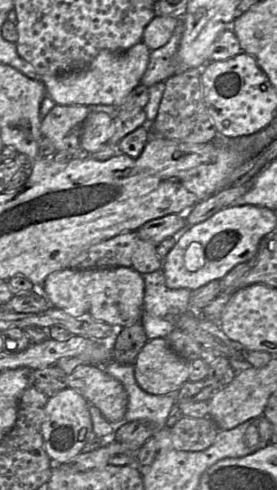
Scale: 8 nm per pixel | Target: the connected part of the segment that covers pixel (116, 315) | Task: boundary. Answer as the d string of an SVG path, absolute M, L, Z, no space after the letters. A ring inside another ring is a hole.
M126 267L102 269L63 269L47 276L42 288L54 307L78 316L89 313L96 320L115 328L131 326L141 320L145 293L142 274Z

